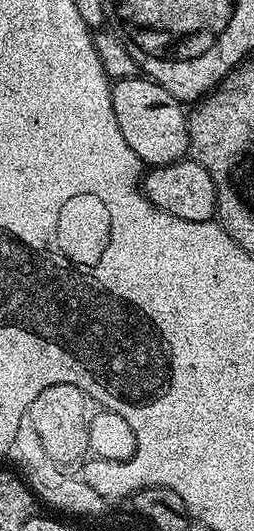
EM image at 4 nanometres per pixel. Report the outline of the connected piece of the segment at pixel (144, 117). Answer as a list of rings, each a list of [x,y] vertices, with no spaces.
[[[146,77],[116,79],[111,88],[111,100],[121,137],[125,137],[129,149],[133,149],[133,153],[137,153],[137,157],[144,164],[164,167],[188,154],[187,115],[184,104],[172,97],[155,80]]]

